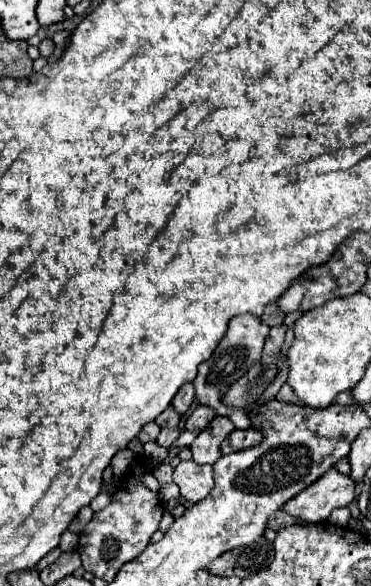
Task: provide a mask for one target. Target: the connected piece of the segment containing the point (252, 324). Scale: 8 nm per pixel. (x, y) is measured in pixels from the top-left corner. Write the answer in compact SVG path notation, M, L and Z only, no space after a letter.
M249 313L247 315L237 315L237 317L233 317L229 321L229 329L227 329L225 337L217 345L217 349L209 357L209 361L199 365L199 373L197 373L195 381L193 381L193 385L195 385L195 399L197 399L199 405L209 405L209 407L215 409L217 415L231 417L231 409L227 409L221 403L221 391L227 389L237 377L245 375L249 371L249 367L259 361L267 333L269 333L269 327L265 323L261 323L259 317L249 315Z

